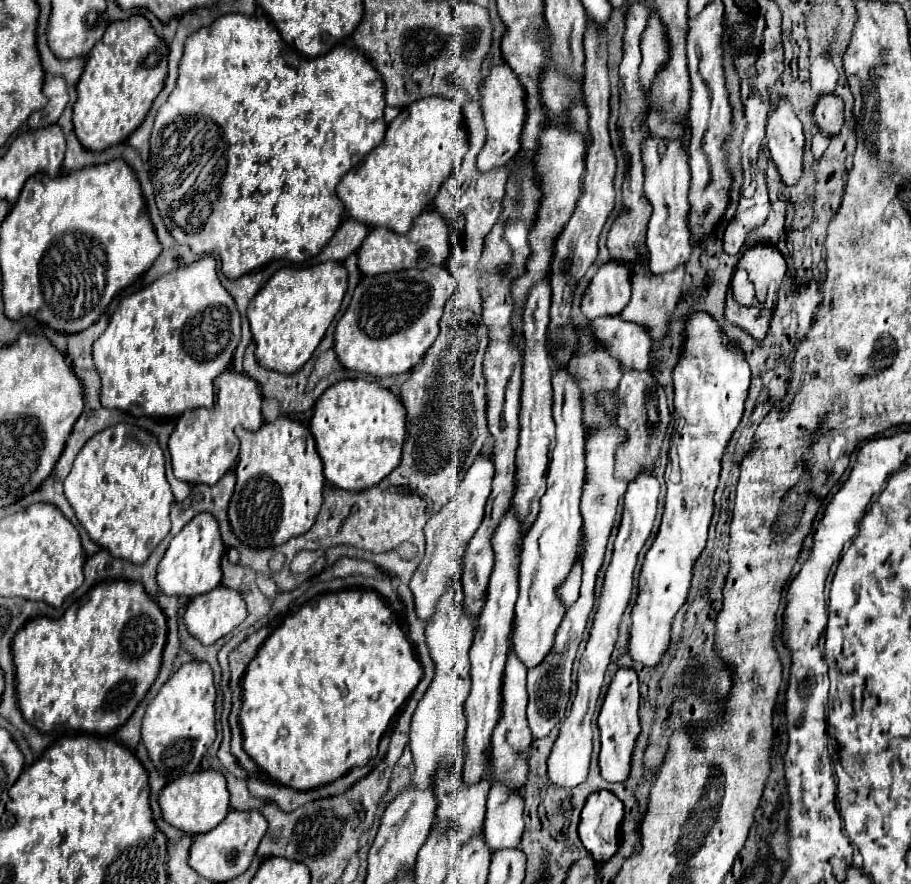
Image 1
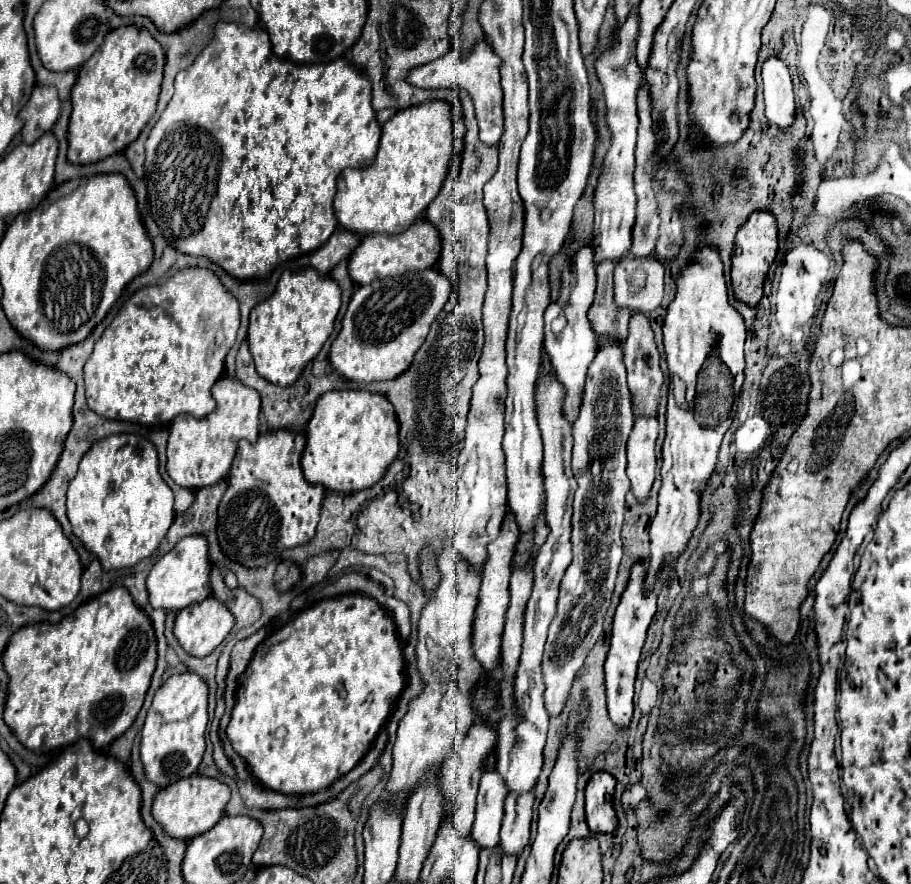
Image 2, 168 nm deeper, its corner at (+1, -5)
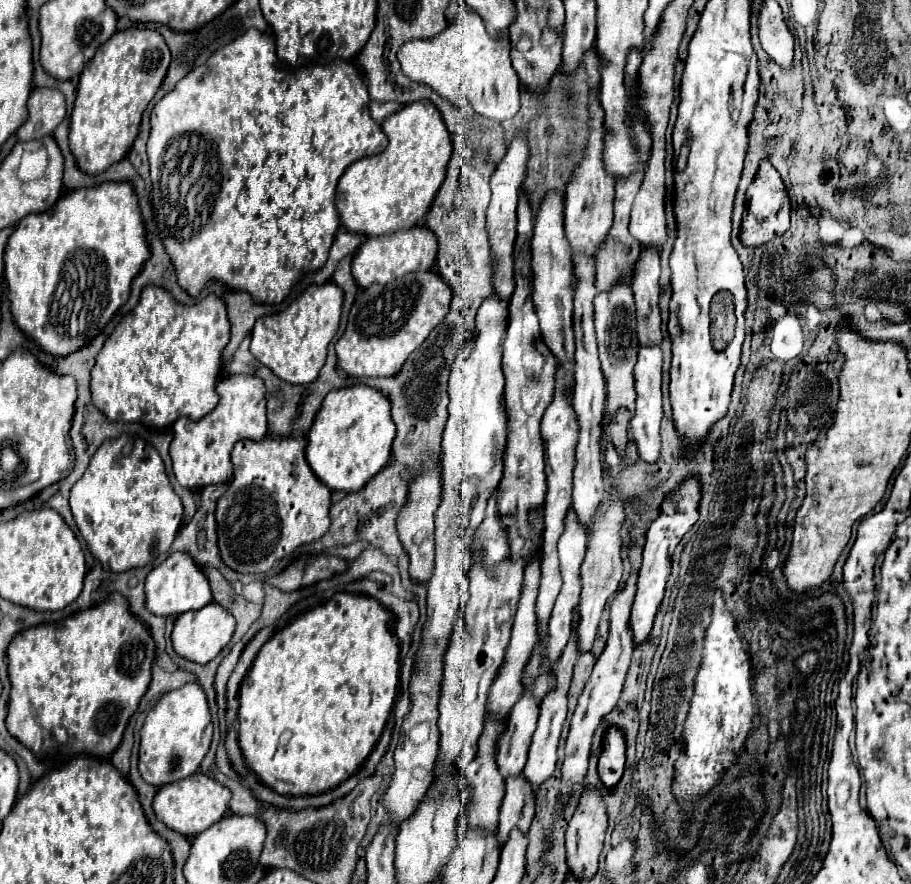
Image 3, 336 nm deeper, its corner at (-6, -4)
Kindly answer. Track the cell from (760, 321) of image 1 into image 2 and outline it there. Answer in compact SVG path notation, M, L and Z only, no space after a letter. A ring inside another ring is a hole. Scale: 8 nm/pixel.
M758 211L754 213L744 227L740 227L736 235L736 245L732 253L732 287L734 287L734 297L736 301L756 309L762 301L764 295L764 281L768 275L768 269L778 253L778 229L776 229L776 219L768 211Z

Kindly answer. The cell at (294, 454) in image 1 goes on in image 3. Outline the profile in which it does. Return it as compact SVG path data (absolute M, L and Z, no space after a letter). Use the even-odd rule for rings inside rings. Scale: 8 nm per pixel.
M263 438L259 442L239 440L231 452L231 462L235 468L233 482L227 492L219 498L215 518L217 536L223 562L243 574L263 574L273 568L277 560L291 554L295 548L319 540L329 530L329 506L331 490L319 482L305 460L305 438Z

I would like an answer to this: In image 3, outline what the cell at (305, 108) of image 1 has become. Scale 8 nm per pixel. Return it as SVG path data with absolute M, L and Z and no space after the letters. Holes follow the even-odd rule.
M249 28L235 42L219 48L203 66L191 70L183 80L179 80L177 86L163 100L159 100L151 110L151 134L147 140L151 182L153 182L151 204L153 204L153 214L155 214L161 242L177 270L179 286L189 296L197 298L209 282L217 280L233 290L249 292L253 300L259 300L259 304L281 304L289 296L289 292L295 288L295 284L301 280L301 276L305 272L319 270L329 256L329 248L339 228L339 216L335 208L335 188L337 188L339 176L355 160L379 154L385 148L387 148L387 136L369 114L367 84L361 72L353 64L345 60L335 60L327 66L295 68L277 58L273 36L263 34L255 28Z

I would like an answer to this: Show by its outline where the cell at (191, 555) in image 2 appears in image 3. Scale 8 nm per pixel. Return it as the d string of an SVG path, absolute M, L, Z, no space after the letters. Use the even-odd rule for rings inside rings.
M185 552L171 554L165 562L155 566L145 580L145 608L155 616L179 616L189 610L201 610L211 602L211 588L203 570Z

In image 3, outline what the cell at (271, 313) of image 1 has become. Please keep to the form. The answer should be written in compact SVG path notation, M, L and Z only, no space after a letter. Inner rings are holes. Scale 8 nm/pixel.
M327 282L323 286L309 286L289 308L275 316L263 316L255 322L251 332L251 354L271 368L275 376L289 384L309 384L319 376L325 364L327 346L339 330L339 316L343 304L343 290Z

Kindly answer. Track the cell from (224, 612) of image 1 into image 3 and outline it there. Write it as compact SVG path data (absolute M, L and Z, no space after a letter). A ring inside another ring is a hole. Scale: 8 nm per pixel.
M211 602L205 608L197 610L197 612L185 612L183 616L179 616L175 620L175 628L173 628L173 634L171 634L173 650L179 656L183 656L185 660L191 660L191 662L197 662L197 664L207 664L231 640L233 630L235 630L233 616L225 608L221 608L219 604Z

